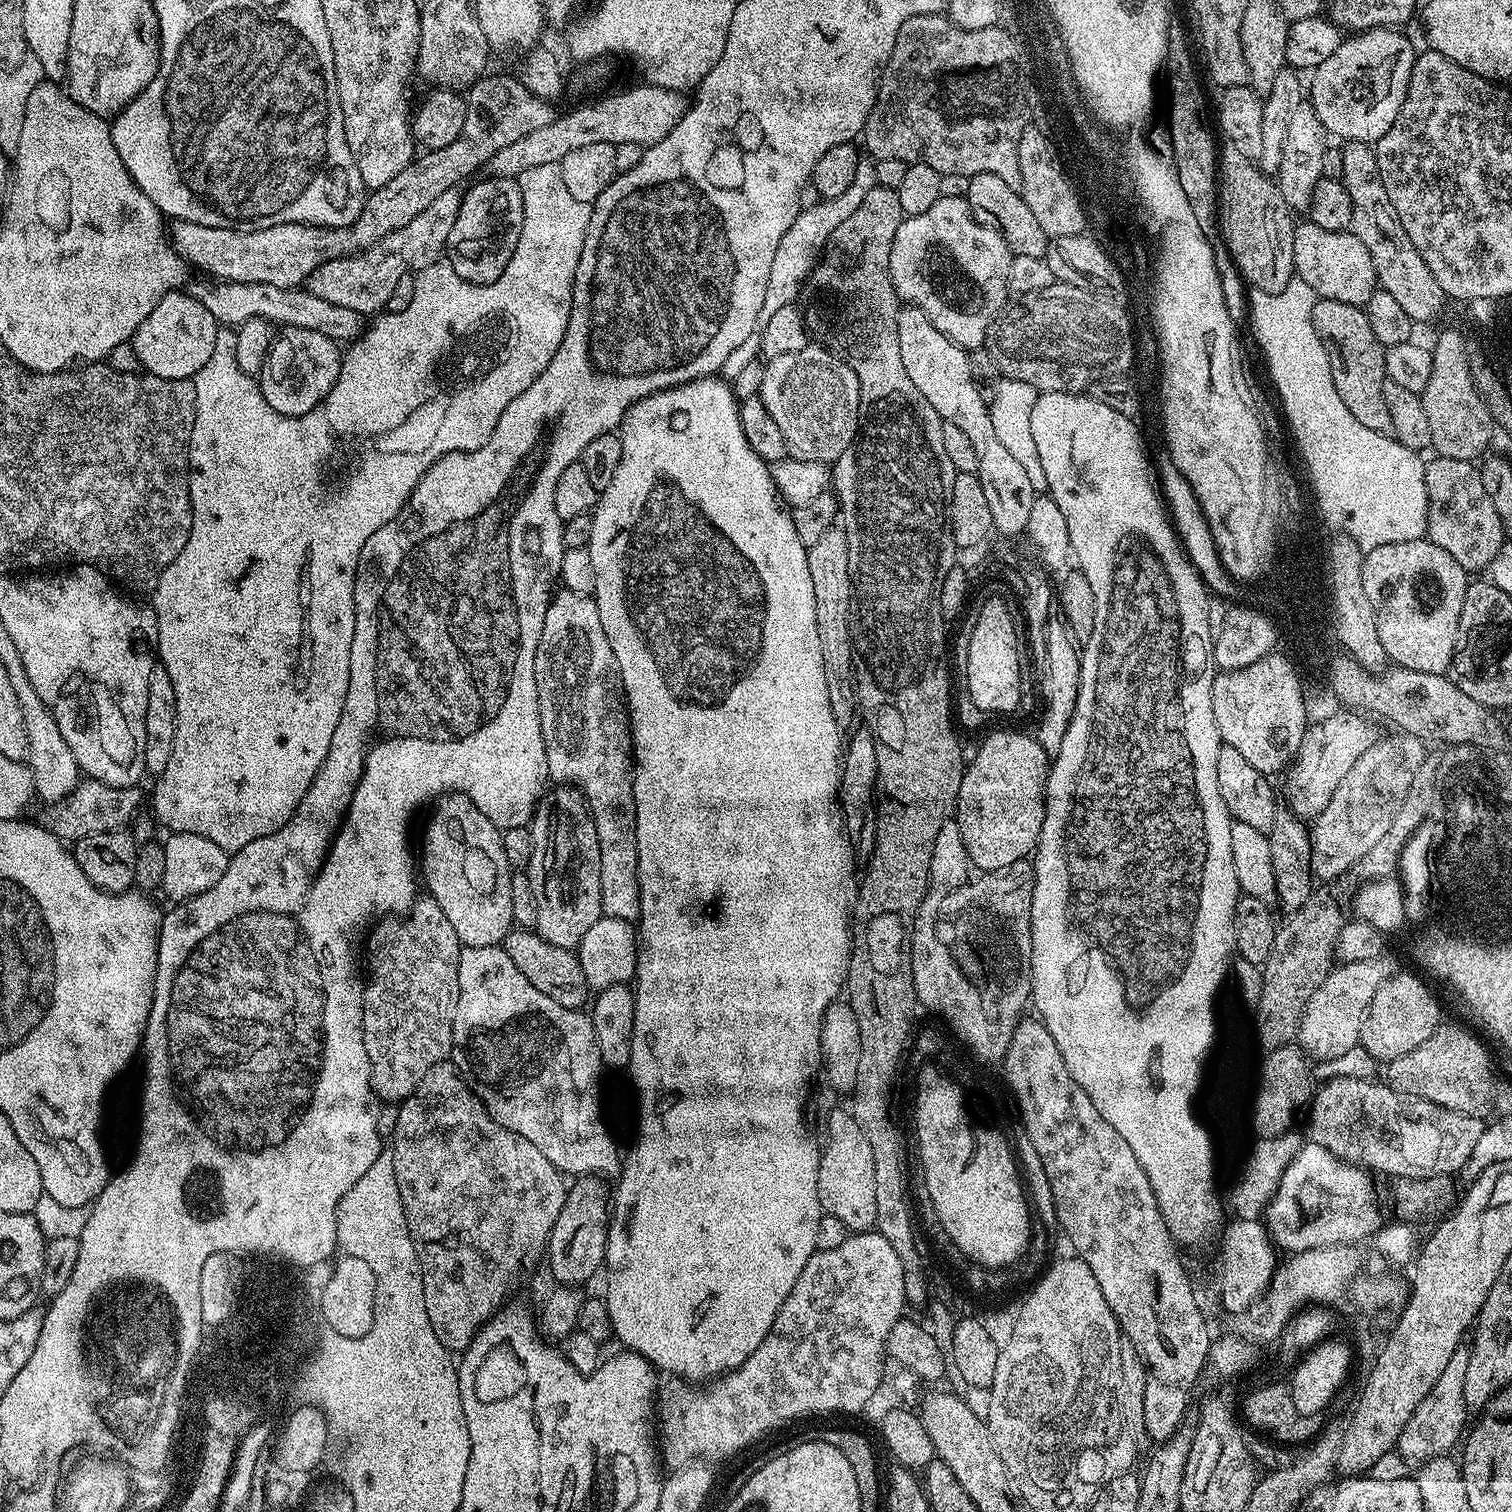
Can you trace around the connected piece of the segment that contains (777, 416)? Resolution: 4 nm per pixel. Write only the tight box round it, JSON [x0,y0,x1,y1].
[758,346,860,464]

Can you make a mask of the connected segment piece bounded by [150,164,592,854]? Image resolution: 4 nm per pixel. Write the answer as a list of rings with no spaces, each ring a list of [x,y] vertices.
[[[559,164],[530,166],[530,170],[522,170],[518,183],[524,225],[518,246],[500,277],[493,284],[470,284],[454,274],[452,268],[426,266],[419,269],[414,276],[410,306],[399,314],[385,311],[377,315],[372,320],[372,329],[368,328],[347,345],[334,386],[324,401],[306,414],[287,416],[270,407],[257,377],[247,376],[238,366],[233,329],[224,326],[217,331],[214,354],[210,354],[210,362],[206,362],[194,377],[196,417],[188,447],[188,485],[192,503],[190,538],[186,538],[182,554],[166,566],[158,586],[150,593],[150,607],[158,622],[158,664],[170,674],[176,699],[174,754],[170,766],[157,783],[161,784],[156,788],[154,807],[155,819],[163,827],[165,824],[169,833],[198,834],[234,854],[242,850],[242,846],[266,834],[274,834],[294,815],[296,807],[306,798],[322,762],[326,762],[334,730],[338,730],[338,718],[342,718],[342,706],[346,706],[346,690],[350,690],[350,646],[354,642],[356,621],[354,582],[362,546],[366,546],[374,530],[382,530],[386,522],[404,509],[414,486],[435,460],[451,452],[473,452],[486,446],[490,434],[494,434],[494,426],[498,426],[498,418],[502,418],[502,410],[506,410],[506,406],[510,406],[510,402],[514,402],[514,398],[518,398],[518,394],[522,394],[522,390],[526,390],[526,386],[530,386],[530,382],[550,366],[550,358],[554,358],[554,350],[558,350],[566,334],[572,309],[572,279],[578,270],[586,230],[590,226],[592,204],[578,202],[578,198],[566,190]]]

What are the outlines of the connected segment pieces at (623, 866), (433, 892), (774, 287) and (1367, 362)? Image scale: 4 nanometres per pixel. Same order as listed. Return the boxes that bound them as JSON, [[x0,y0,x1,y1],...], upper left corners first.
[[534,590,639,922],[418,792,513,948],[760,158,877,321],[1312,299,1391,433]]

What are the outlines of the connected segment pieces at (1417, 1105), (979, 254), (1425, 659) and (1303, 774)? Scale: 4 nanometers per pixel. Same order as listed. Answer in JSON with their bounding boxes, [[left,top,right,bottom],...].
[[1304,1076,1486,1179],[890,194,1012,350],[1362,539,1469,675],[1286,710,1373,822]]

